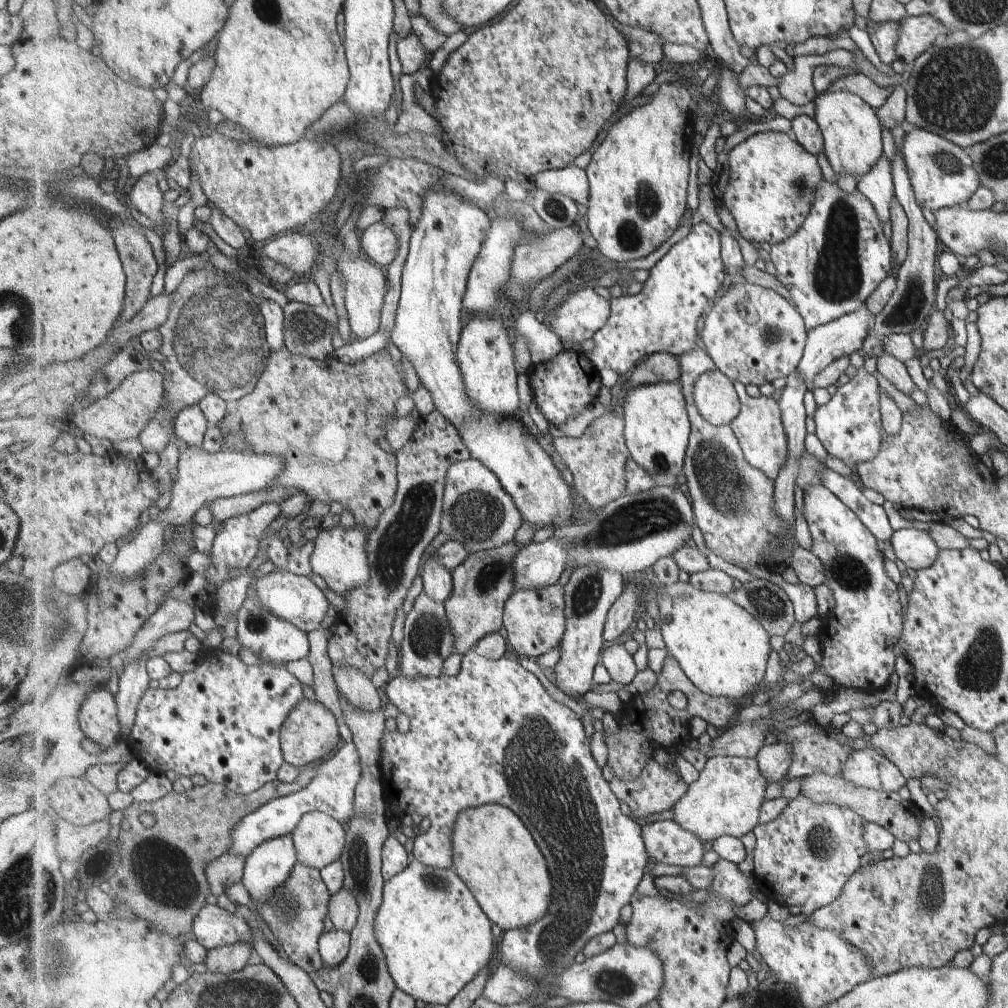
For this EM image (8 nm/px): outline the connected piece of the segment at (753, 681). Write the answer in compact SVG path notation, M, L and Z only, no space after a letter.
M672 584L669 586L663 585L658 591L656 597L658 601L659 608L659 628L665 643L665 649L672 655L674 658L677 658L677 661L680 663L681 668L685 674L689 676L689 679L692 680L693 684L697 686L701 691L704 691L706 694L719 696L719 697L729 697L731 699L737 699L741 704L746 702L750 693L753 693L762 683L763 678L765 678L765 672L767 672L767 664L769 664L769 656L771 656L771 642L769 642L770 635L768 631L761 626L761 622L757 618L753 618L751 614L745 608L741 608L739 604L733 602L731 598L728 598L727 595L721 595L719 593L705 592L700 589L696 589L691 584Z

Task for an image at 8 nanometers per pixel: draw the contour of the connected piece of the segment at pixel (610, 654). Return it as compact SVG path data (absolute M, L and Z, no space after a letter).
M623 640L607 643L602 652L601 661L613 681L627 686L635 680L635 676L639 674L639 668L637 668L631 652L623 645Z

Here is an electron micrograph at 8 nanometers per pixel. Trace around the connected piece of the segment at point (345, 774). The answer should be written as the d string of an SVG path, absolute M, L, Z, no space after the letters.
M354 742L345 743L332 758L324 762L317 770L317 776L311 780L311 784L303 790L287 797L282 797L259 810L245 815L231 832L231 848L228 851L232 856L249 857L263 842L271 838L279 838L293 834L305 814L322 811L332 816L341 823L350 823L355 816L355 800L357 784L363 778L363 766L360 760L359 750Z

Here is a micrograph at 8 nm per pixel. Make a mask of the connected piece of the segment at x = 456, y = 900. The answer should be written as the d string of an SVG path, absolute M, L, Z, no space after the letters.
M413 860L410 866L393 880L386 882L384 901L375 918L375 936L385 952L387 967L397 989L410 994L425 1005L448 1005L465 986L487 968L493 958L493 920L483 910L471 888L452 867L425 866Z

